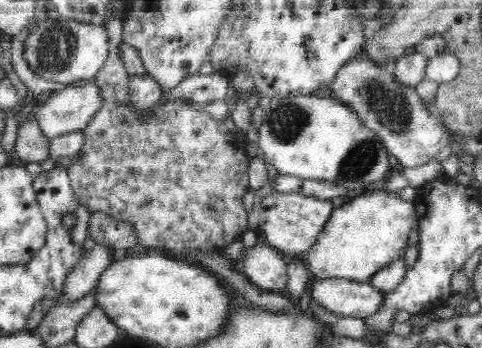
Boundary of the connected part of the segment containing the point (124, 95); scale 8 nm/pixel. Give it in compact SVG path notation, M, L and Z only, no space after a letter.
M119 48L110 52L107 62L104 64L102 71L94 77L95 84L98 84L99 92L103 95L103 107L97 111L87 126L84 127L84 144L82 149L75 158L73 158L71 165L67 167L67 174L71 182L71 187L74 190L75 201L79 206L88 209L89 213L95 211L102 211L107 215L113 217L117 221L127 221L133 227L139 227L141 223L151 225L157 223L161 229L134 229L137 236L137 250L144 249L160 249L163 253L171 255L171 257L190 257L199 249L207 253L223 252L223 247L227 247L229 243L240 239L243 232L247 231L247 213L245 206L242 202L243 194L249 185L249 163L250 157L247 155L245 149L247 140L240 139L237 134L227 128L227 125L222 120L213 119L203 106L198 104L189 103L188 101L169 101L164 105L161 110L155 110L146 120L139 120L139 113L141 111L129 109L129 84L130 76L128 75L125 67L123 66L122 52Z

